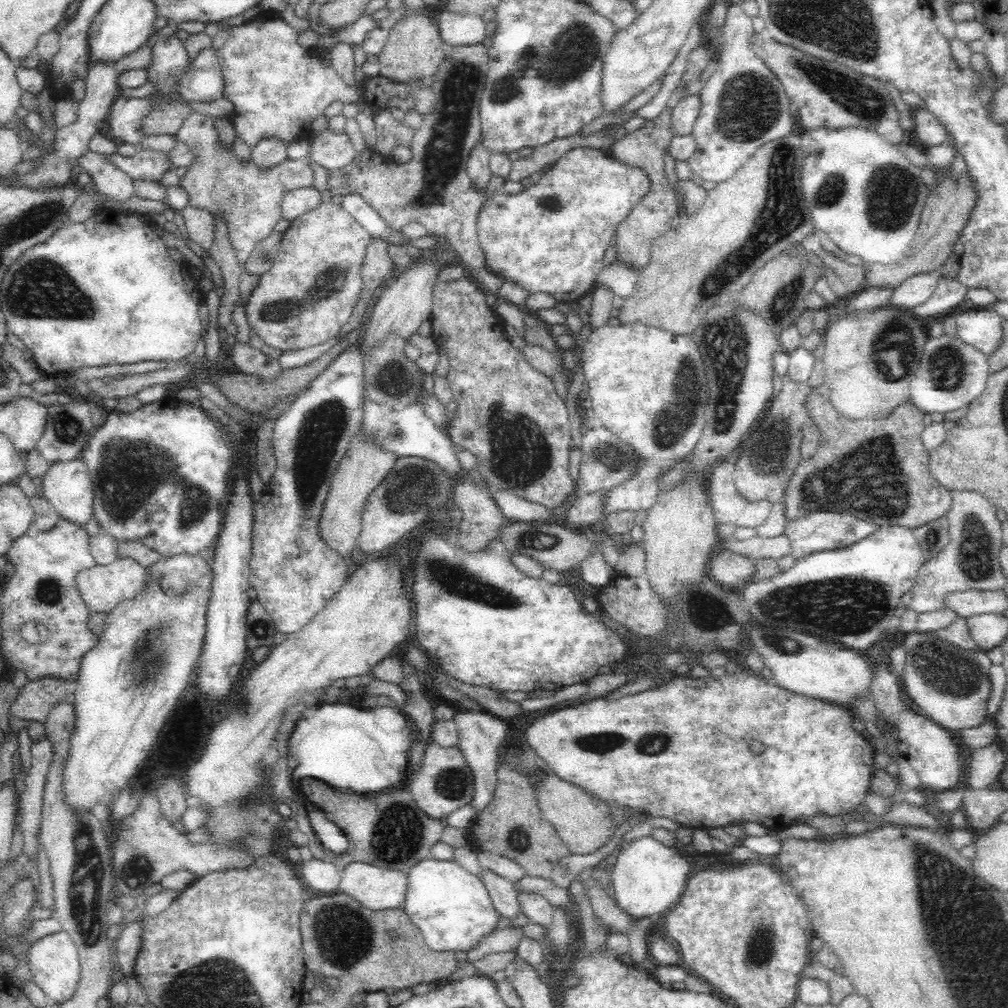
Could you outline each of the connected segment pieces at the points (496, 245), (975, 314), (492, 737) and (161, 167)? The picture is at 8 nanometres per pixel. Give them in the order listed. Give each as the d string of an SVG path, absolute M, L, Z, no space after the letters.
M577 147L573 150L568 150L554 165L549 166L544 171L540 182L532 183L516 194L498 190L484 202L477 219L476 233L478 233L480 249L484 251L485 267L501 278L510 277L510 279L514 279L516 283L524 287L532 295L534 293L545 292L552 295L557 301L564 303L570 304L573 301L577 301L585 293L589 292L598 274L602 272L604 268L602 264L603 256L606 254L606 250L614 244L618 226L626 219L626 216L635 208L636 204L646 196L648 190L650 190L650 175L644 169L630 164L623 164L611 154L607 155L596 148Z
M993 308L956 311L957 335L960 340L984 353L992 355L1002 342L1004 319Z
M463 710L454 713L454 722L459 732L459 749L464 755L465 761L473 772L474 792L472 800L468 804L467 813L469 814L467 826L471 827L476 821L476 816L486 808L486 804L490 804L490 800L494 798L494 790L496 790L496 774L499 765L498 754L500 754L500 746L506 738L506 720L496 717L486 710L468 711Z
M139 148L134 156L120 156L120 154L107 155L118 169L124 171L134 180L152 180L161 182L162 176L170 170L174 171L171 155Z

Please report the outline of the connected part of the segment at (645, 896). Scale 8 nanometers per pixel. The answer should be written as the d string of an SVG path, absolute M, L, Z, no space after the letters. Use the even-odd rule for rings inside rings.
M650 836L633 841L620 850L611 872L615 903L634 920L656 919L676 906L693 872L690 864L680 855L679 848L665 846Z

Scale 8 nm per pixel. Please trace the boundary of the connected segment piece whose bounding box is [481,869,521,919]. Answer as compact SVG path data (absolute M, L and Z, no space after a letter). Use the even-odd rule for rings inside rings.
M481 869L481 877L492 899L492 905L500 913L500 917L513 919L521 912L517 899L519 892L516 891L513 882L498 876L490 869Z

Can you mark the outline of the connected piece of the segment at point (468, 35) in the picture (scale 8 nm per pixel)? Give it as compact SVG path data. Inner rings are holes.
M437 12L432 18L438 23L440 37L449 45L471 45L486 38L486 22L476 14Z

